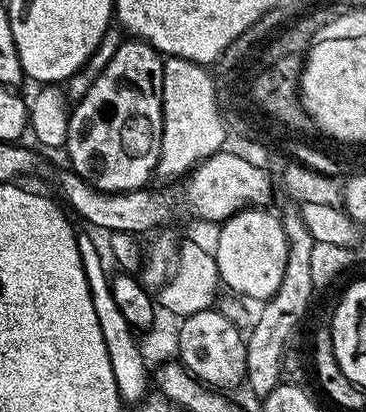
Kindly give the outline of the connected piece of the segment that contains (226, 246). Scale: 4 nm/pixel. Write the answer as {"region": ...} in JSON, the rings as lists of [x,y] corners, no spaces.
{"region":[[[265,208],[242,209],[235,217],[221,222],[220,245],[214,254],[218,264],[221,284],[231,294],[243,298],[255,297],[258,303],[266,301],[280,287],[284,276],[289,247],[286,243],[282,222]]]}

